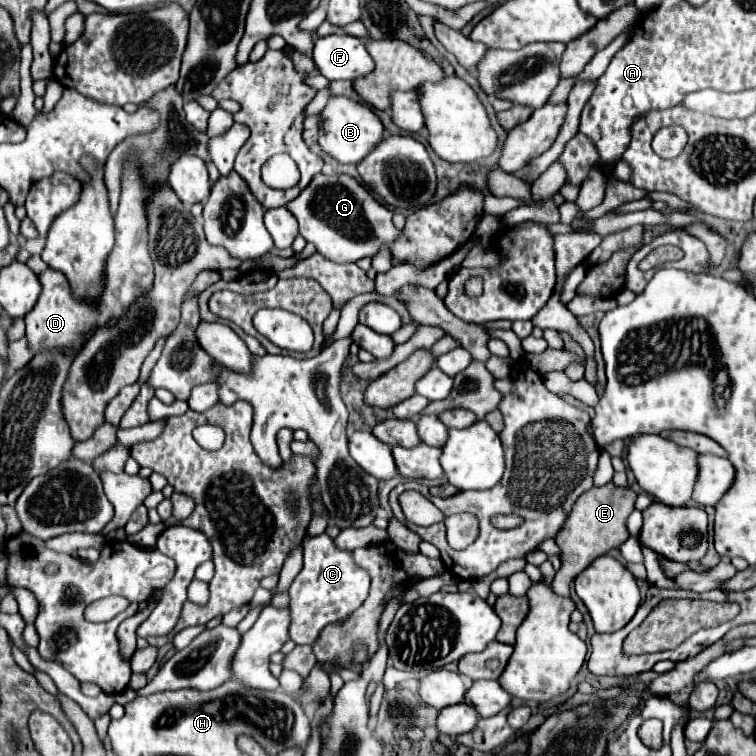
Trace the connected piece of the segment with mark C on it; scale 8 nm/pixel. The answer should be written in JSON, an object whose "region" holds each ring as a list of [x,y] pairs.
{"region":[[[326,533],[310,537],[304,537],[304,567],[296,575],[294,583],[290,585],[290,611],[292,611],[292,623],[290,623],[290,639],[298,645],[314,645],[320,631],[340,621],[342,617],[348,617],[352,611],[356,611],[362,601],[366,599],[370,589],[370,577],[366,569],[360,569],[356,561],[352,561],[352,551],[342,551],[334,545],[334,539]]]}

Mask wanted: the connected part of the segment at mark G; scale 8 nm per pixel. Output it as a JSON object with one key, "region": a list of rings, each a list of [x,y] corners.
{"region":[[[318,173],[310,181],[310,185],[296,199],[292,199],[286,207],[298,219],[300,235],[308,243],[312,243],[316,247],[316,251],[320,251],[324,257],[328,257],[336,263],[350,263],[350,261],[358,261],[362,257],[374,257],[382,247],[386,247],[388,253],[390,253],[392,265],[402,265],[402,261],[392,255],[392,245],[394,245],[396,237],[400,237],[400,233],[402,233],[392,223],[392,211],[386,209],[384,205],[380,205],[354,177],[350,177],[350,175],[332,175],[332,177],[328,177],[328,175]]]}

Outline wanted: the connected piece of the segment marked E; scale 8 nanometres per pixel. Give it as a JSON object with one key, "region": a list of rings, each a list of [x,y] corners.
{"region":[[[612,483],[604,487],[594,487],[578,497],[566,519],[566,525],[556,535],[556,545],[562,549],[562,557],[560,557],[562,567],[554,575],[554,581],[550,585],[556,595],[568,597],[570,581],[578,573],[582,573],[594,559],[606,555],[610,549],[616,549],[630,537],[626,529],[626,519],[634,511],[634,501],[636,501],[636,493],[632,489],[620,489]]]}

